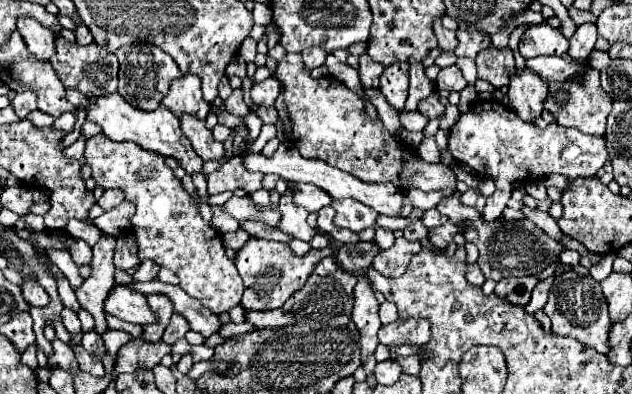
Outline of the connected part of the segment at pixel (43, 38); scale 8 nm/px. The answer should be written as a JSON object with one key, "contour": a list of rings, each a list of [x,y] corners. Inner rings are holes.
{"contour":[[[19,17],[17,19],[17,31],[23,35],[27,49],[39,57],[39,59],[47,59],[53,55],[55,49],[55,35],[51,29],[43,27],[39,21],[35,21],[33,17]]]}

